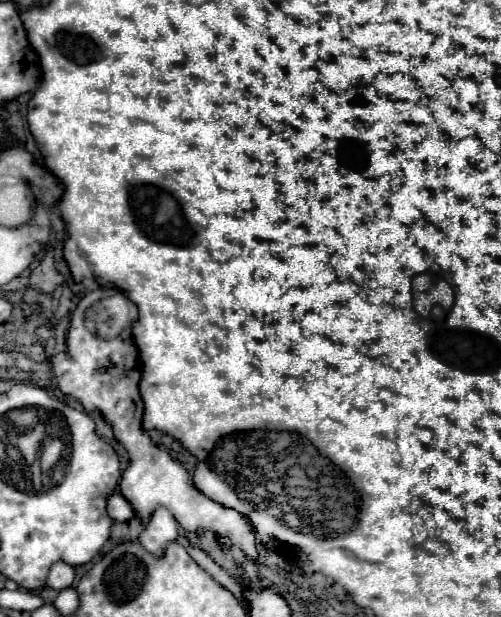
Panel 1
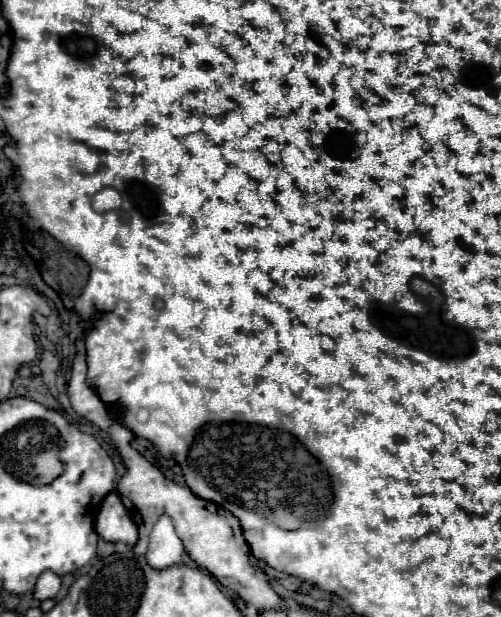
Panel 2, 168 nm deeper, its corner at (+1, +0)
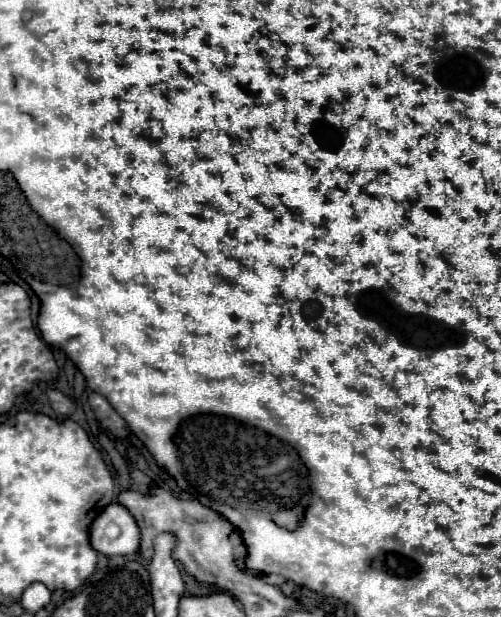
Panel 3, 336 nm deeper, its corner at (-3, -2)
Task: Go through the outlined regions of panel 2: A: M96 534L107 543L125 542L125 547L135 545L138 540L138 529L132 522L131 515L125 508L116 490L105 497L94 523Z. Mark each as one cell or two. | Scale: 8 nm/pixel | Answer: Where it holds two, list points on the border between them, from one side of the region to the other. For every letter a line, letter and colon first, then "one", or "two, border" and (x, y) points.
A: one

